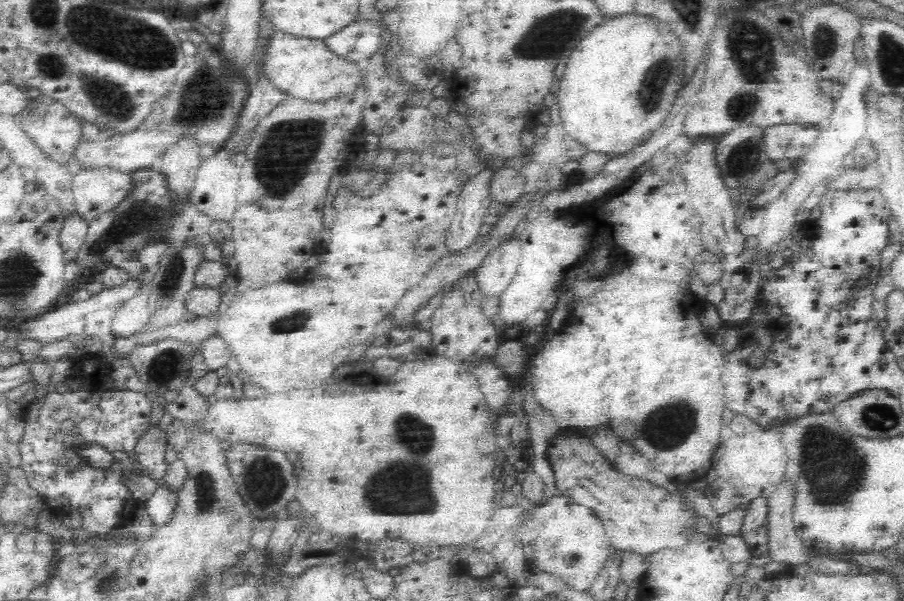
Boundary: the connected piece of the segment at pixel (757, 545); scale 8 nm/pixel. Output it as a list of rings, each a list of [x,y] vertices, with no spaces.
[[[758,497],[755,499],[746,500],[743,502],[743,505],[745,507],[744,524],[742,524],[742,531],[740,532],[739,536],[745,541],[748,547],[750,547],[750,552],[752,552],[752,555],[763,561],[764,566],[764,557],[766,557],[768,550],[770,550],[768,528],[768,499],[766,497]]]

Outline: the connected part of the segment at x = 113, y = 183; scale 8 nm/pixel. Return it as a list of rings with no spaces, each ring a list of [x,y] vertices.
[[[108,167],[81,168],[70,195],[74,208],[90,224],[101,214],[116,208],[134,190],[132,173]]]

